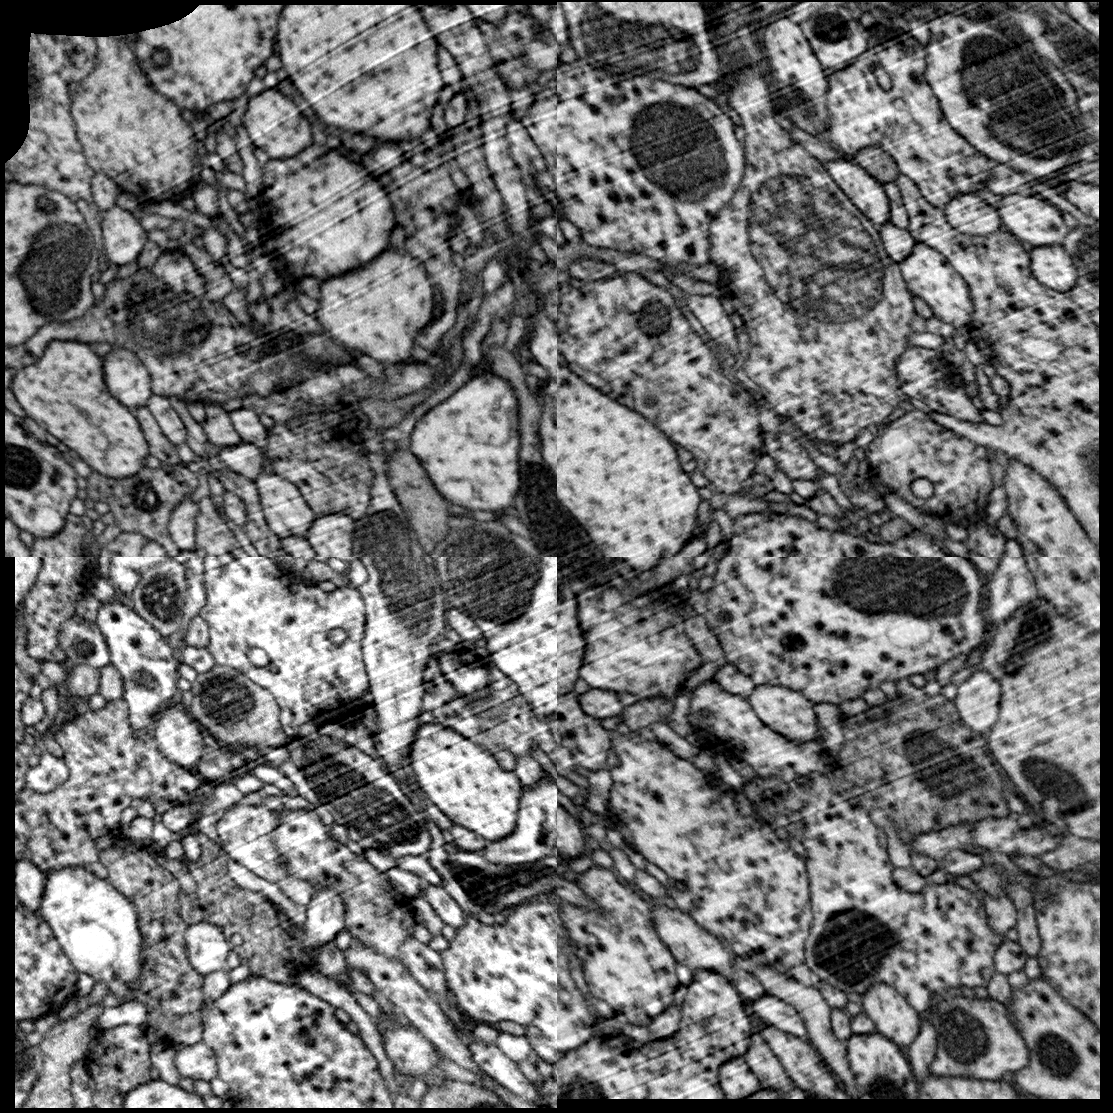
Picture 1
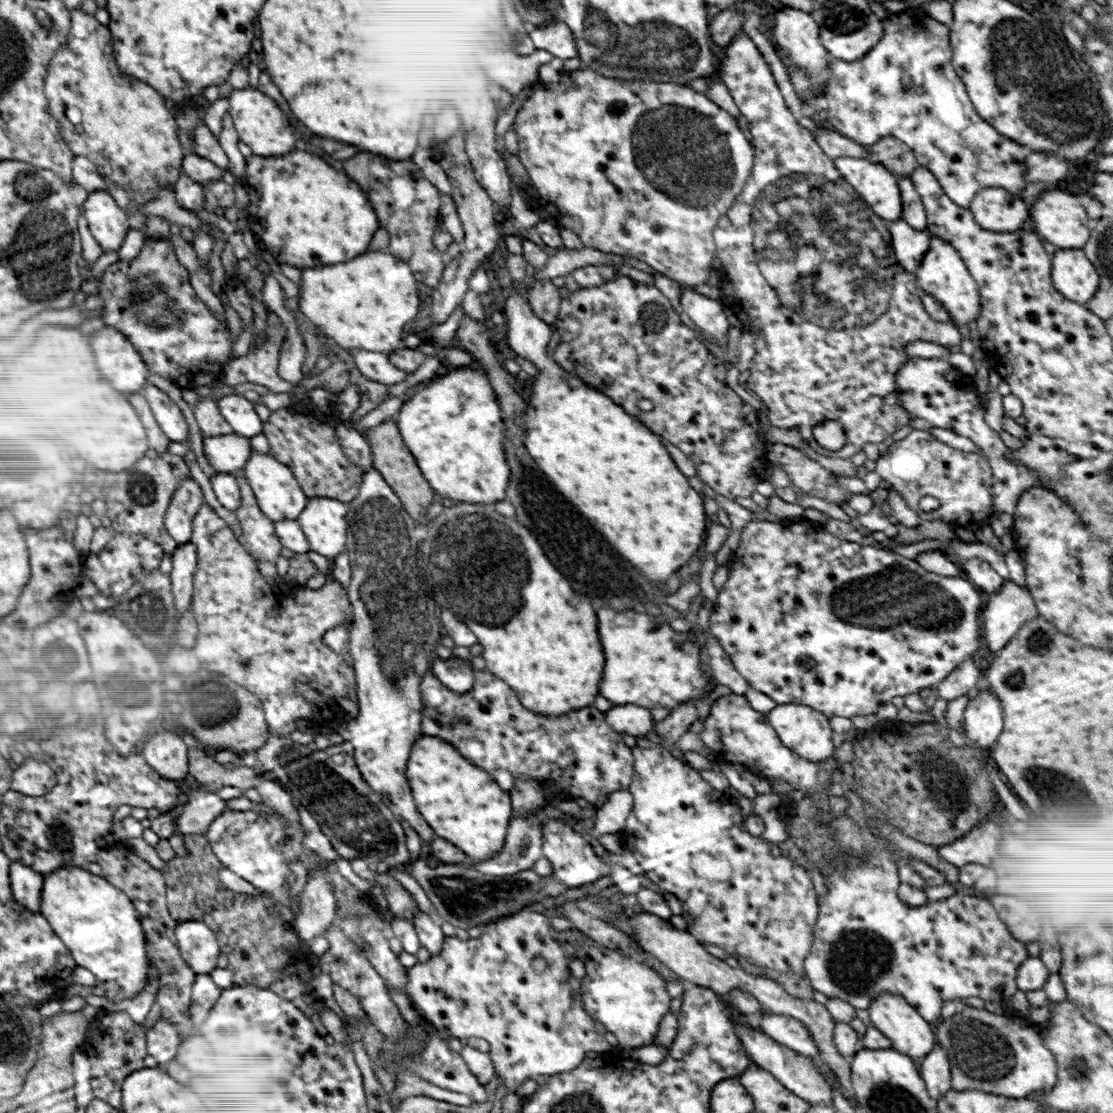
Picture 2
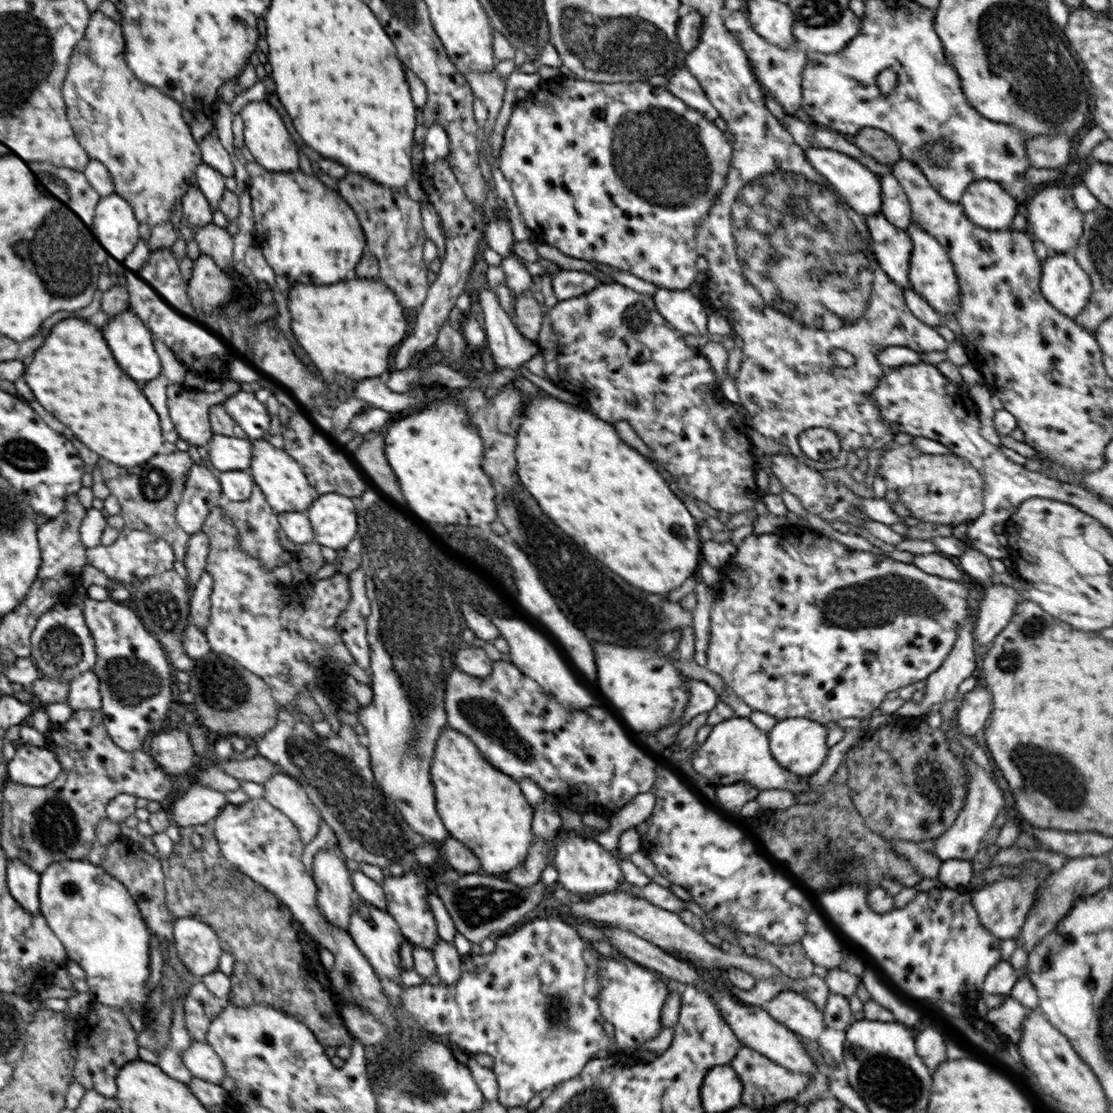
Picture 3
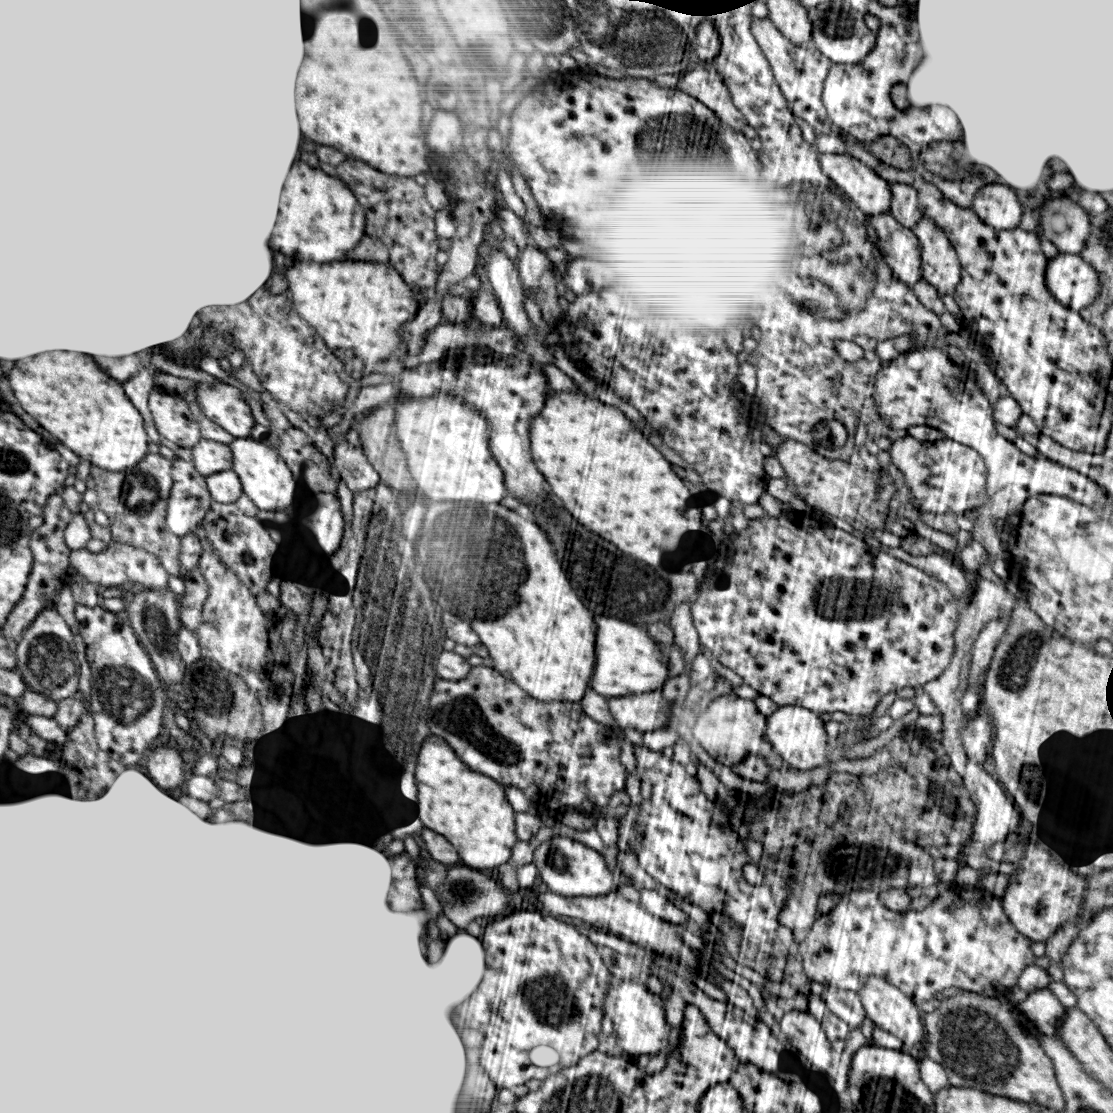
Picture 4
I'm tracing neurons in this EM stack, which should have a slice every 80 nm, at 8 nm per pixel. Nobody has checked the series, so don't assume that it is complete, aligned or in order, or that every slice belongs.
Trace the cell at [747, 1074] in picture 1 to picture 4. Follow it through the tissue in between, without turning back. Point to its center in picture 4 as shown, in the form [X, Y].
[721, 1111]

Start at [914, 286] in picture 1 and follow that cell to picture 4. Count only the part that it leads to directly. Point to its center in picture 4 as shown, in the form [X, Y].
[940, 265]

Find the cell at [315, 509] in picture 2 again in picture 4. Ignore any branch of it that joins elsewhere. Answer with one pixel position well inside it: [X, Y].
[320, 521]

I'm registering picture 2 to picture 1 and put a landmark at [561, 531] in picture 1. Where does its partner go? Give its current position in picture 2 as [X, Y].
[573, 527]

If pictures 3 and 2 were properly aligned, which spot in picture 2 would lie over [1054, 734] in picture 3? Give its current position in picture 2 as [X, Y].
[1062, 756]

